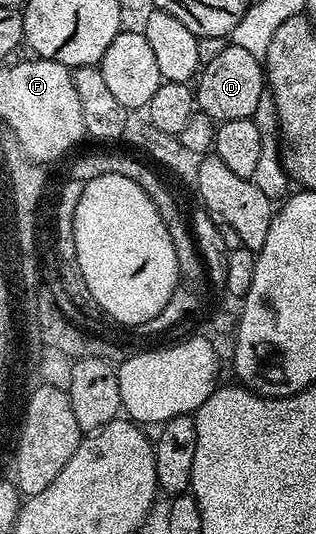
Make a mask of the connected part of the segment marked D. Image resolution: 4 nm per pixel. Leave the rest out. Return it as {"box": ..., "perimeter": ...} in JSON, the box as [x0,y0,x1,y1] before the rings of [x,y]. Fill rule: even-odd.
{"box":[195,46,267,123],"perimeter":[[[222,46],[209,64],[200,68],[195,79],[195,107],[217,123],[251,119],[262,95],[267,92],[267,76],[262,60],[251,57],[247,49]]]}

